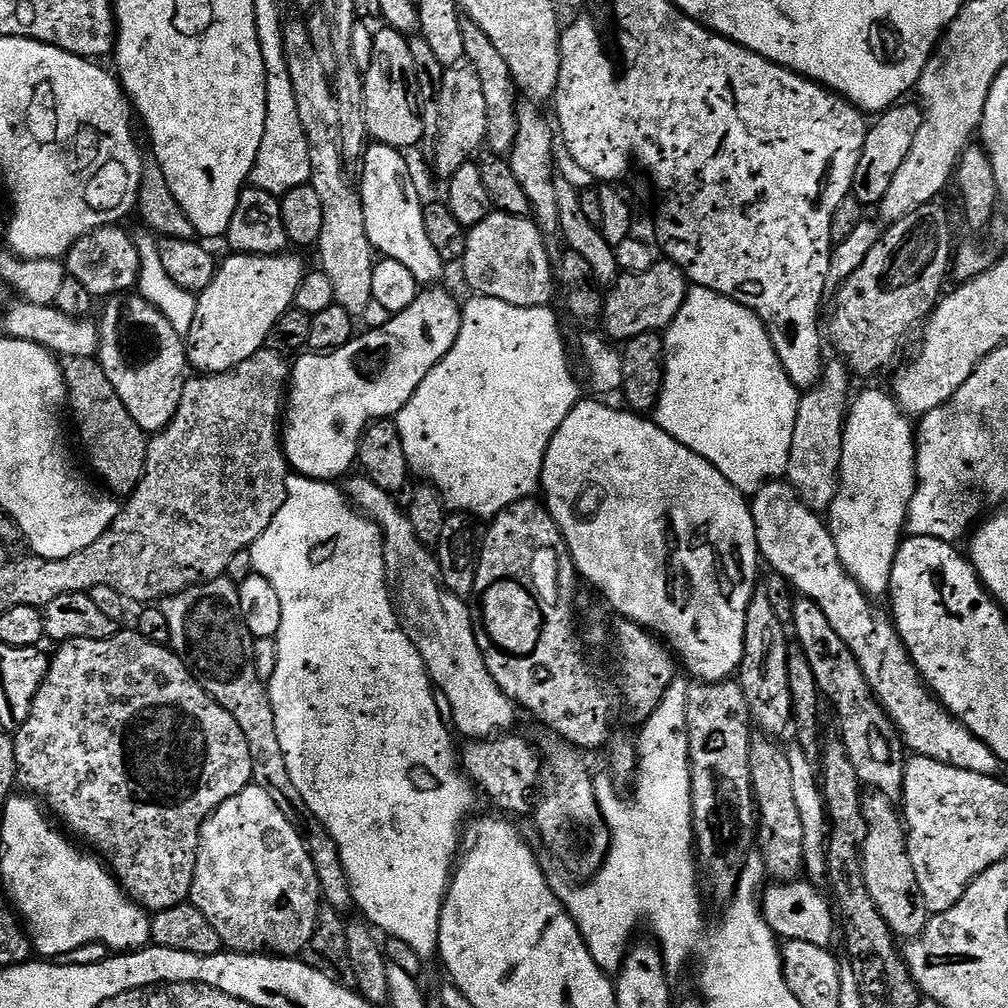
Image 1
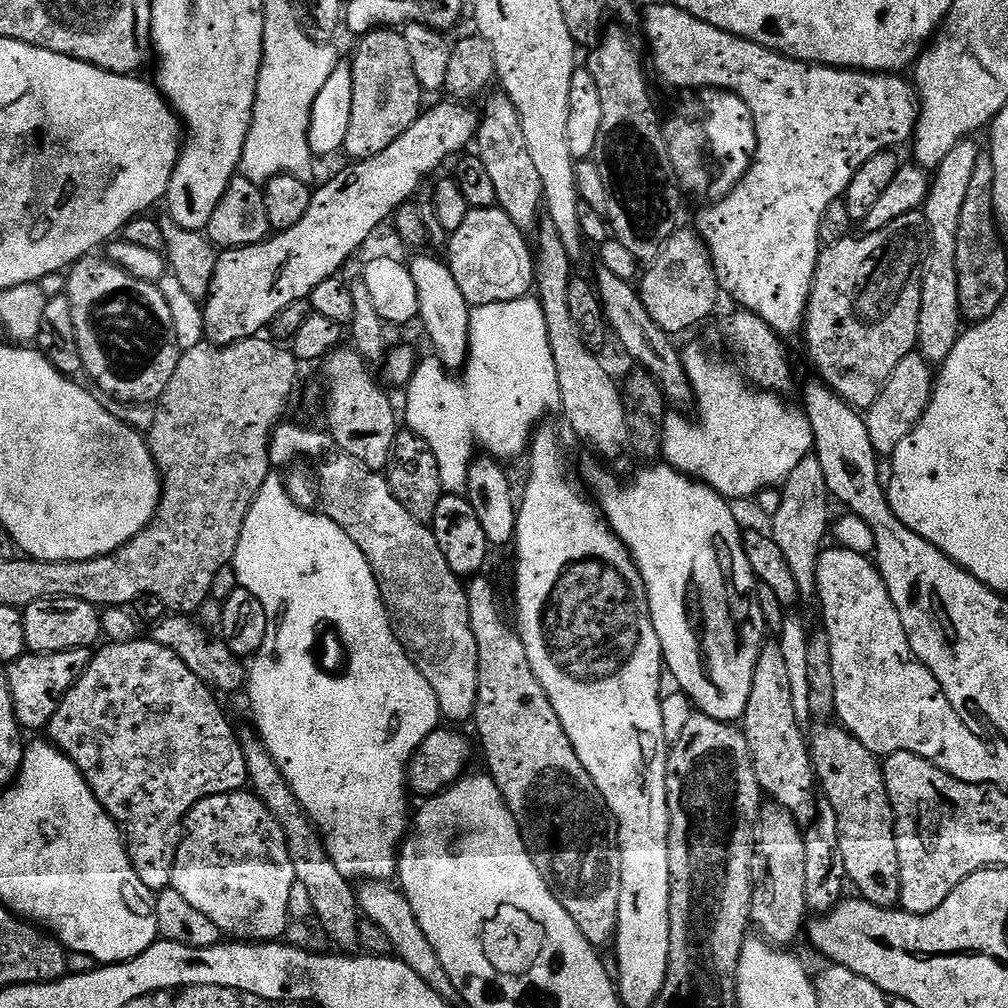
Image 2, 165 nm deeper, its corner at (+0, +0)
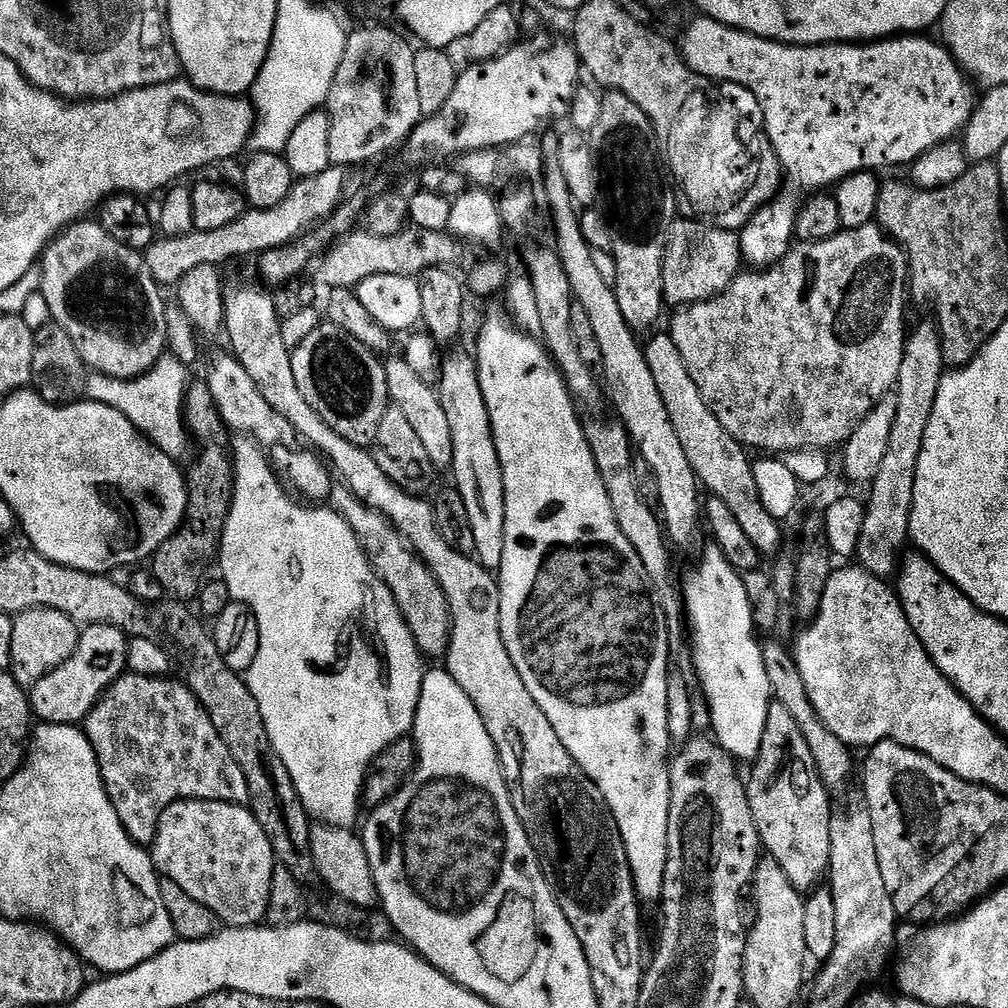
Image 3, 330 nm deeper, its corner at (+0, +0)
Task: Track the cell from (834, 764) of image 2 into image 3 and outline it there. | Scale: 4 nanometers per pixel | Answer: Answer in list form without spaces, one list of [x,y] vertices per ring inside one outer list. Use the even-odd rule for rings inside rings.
[[[765,639],[761,643],[762,662],[766,662],[766,678],[770,678],[770,686],[775,703],[786,706],[790,710],[794,722],[798,722],[798,730],[802,730],[802,738],[806,738],[806,746],[810,746],[810,754],[814,754],[814,766],[820,775],[820,781],[826,785],[829,793],[844,792],[852,780],[853,749],[838,738],[838,734],[830,734],[830,730],[818,718],[810,698],[806,694],[806,684],[802,682],[802,674],[796,665],[795,655],[784,644],[776,640]]]

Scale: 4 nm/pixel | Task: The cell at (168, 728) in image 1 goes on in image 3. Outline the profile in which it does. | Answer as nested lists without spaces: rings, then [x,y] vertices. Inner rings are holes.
[[[125,671],[101,696],[82,725],[82,731],[88,737],[100,764],[106,794],[122,826],[128,831],[128,837],[141,846],[151,845],[162,814],[179,800],[221,800],[227,804],[242,805],[249,803],[246,774],[242,774],[242,766],[234,762],[230,750],[226,750],[226,742],[218,738],[214,722],[210,722],[210,716],[188,685],[183,679],[172,679]]]

